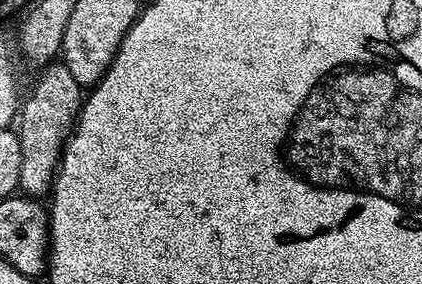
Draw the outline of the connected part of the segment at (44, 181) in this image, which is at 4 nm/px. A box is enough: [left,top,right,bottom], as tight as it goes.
[18,60,82,199]

